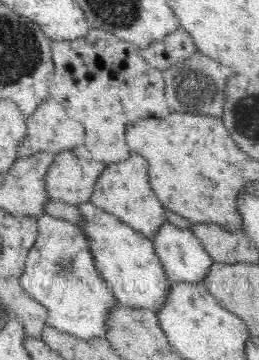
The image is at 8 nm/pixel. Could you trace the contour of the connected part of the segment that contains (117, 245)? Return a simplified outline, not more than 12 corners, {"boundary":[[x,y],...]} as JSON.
{"boundary":[[78,204],[96,269],[118,303],[160,311],[172,282],[152,239]]}

